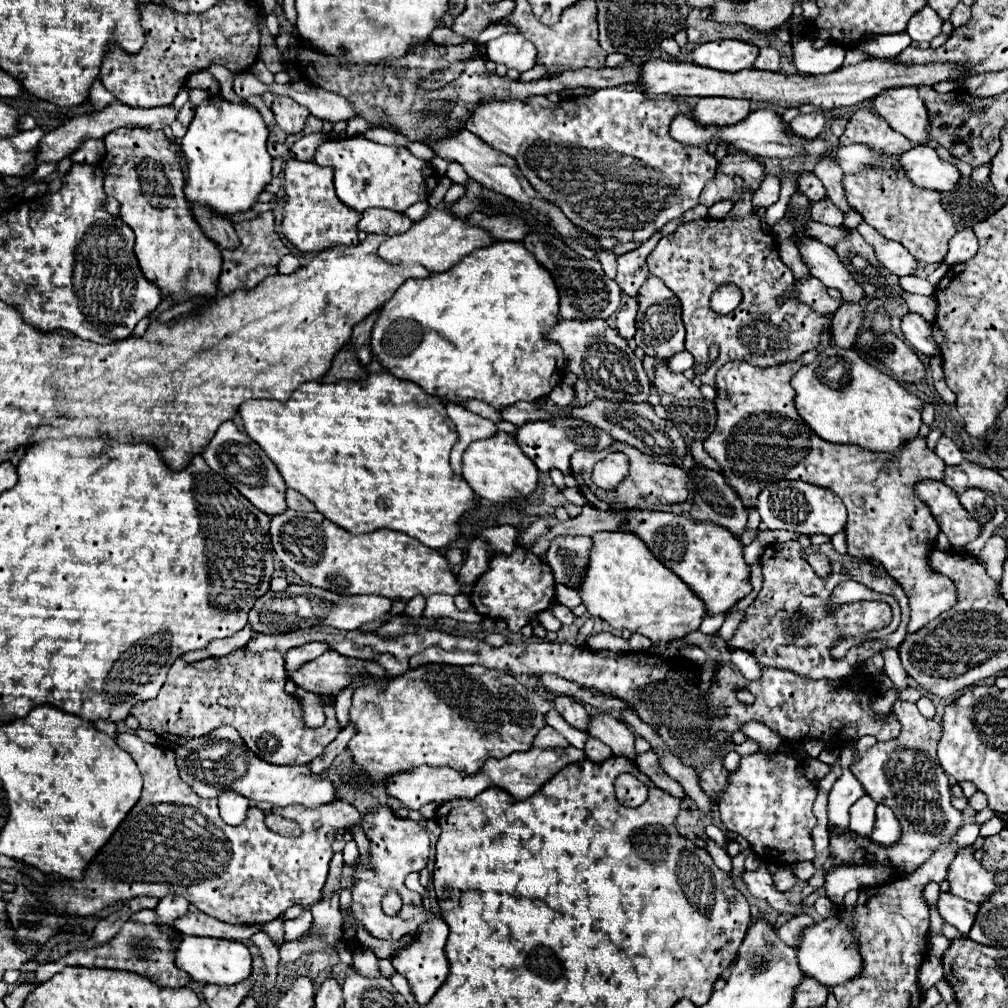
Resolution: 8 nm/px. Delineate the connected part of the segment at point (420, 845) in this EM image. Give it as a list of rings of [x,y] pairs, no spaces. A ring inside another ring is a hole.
[[[387,804],[371,806],[361,818],[361,828],[371,842],[371,858],[367,864],[375,868],[375,872],[357,870],[357,864],[353,864],[353,866],[345,866],[345,872],[341,874],[341,888],[349,888],[353,894],[351,916],[355,920],[355,922],[341,924],[343,940],[347,944],[357,944],[355,926],[363,926],[373,938],[379,938],[379,940],[401,940],[403,936],[409,936],[411,944],[397,948],[391,956],[391,962],[395,970],[407,978],[417,1004],[425,1006],[433,998],[433,994],[441,988],[441,984],[449,974],[449,966],[445,960],[445,942],[449,936],[449,928],[441,916],[431,916],[431,912],[423,908],[421,894],[411,892],[405,886],[407,874],[419,872],[427,864],[429,850],[431,850],[429,836],[419,826],[419,822],[409,818],[397,818]],[[389,888],[397,890],[403,898],[403,908],[395,916],[387,916],[381,910],[381,898]]]

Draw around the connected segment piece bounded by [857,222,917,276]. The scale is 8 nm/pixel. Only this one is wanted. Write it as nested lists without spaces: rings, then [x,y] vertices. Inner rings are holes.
[[[861,222],[861,226],[857,230],[859,230],[859,234],[863,234],[865,242],[869,246],[873,246],[873,250],[877,252],[877,260],[881,260],[883,268],[887,268],[891,274],[909,276],[917,270],[917,260],[913,256],[909,256],[909,252],[901,244],[885,240],[877,230],[869,228],[865,222]]]

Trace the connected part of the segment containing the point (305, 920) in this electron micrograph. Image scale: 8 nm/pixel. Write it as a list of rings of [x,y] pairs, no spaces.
[[[303,910],[301,916],[293,918],[293,920],[285,920],[285,940],[295,940],[299,938],[301,934],[305,934],[313,924],[313,918],[311,918],[311,912],[309,910]]]

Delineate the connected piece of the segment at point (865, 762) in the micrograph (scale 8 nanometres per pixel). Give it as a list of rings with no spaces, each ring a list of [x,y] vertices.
[[[897,700],[893,704],[893,714],[901,724],[899,736],[887,742],[877,742],[865,752],[855,750],[851,772],[857,776],[867,794],[881,794],[881,802],[887,806],[899,804],[899,822],[903,828],[901,840],[895,846],[879,846],[869,838],[847,832],[831,838],[831,852],[839,862],[887,864],[909,874],[917,870],[939,844],[951,840],[963,824],[963,814],[951,806],[949,780],[937,760],[941,726],[935,720],[923,718],[911,702]]]

